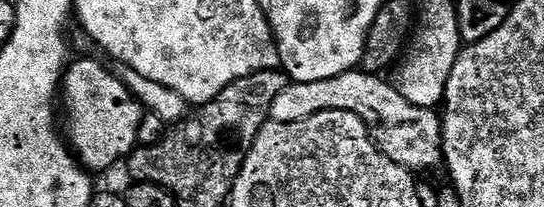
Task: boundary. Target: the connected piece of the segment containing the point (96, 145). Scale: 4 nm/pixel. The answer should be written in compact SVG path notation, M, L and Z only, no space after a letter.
M79 60L74 64L64 71L61 81L61 114L67 118L65 140L80 165L96 174L113 167L118 160L126 161L135 151L145 109L99 61Z

